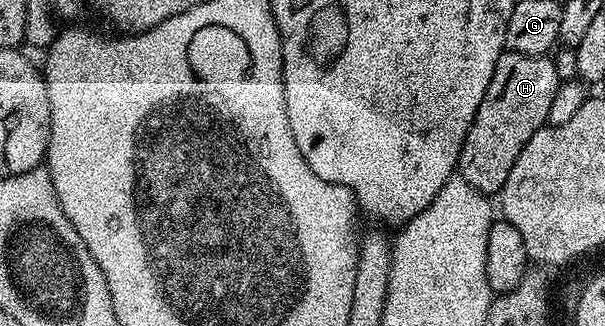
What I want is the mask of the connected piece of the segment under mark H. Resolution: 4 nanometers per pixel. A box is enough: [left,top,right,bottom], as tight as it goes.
[456,51,561,194]

